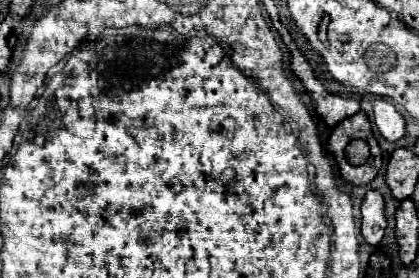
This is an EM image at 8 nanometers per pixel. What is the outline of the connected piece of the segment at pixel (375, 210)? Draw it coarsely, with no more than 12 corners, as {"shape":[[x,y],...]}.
{"shape":[[369,190],[361,204],[361,234],[377,246],[387,226],[383,196]]}

